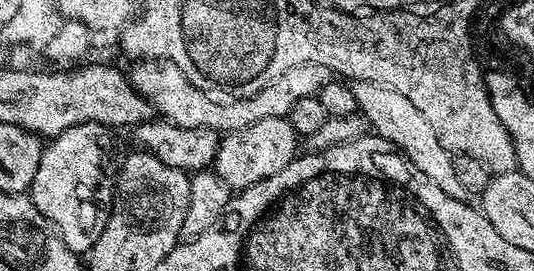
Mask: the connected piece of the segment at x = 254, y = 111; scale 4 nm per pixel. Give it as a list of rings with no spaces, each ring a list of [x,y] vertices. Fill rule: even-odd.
[[[139,60],[131,65],[134,66],[128,69],[130,83],[135,91],[149,103],[155,114],[171,121],[173,125],[212,129],[219,135],[240,131],[244,127],[252,127],[252,123],[256,123],[259,119],[289,117],[297,101],[317,95],[320,87],[324,87],[324,83],[332,79],[328,67],[318,62],[300,63],[297,67],[284,71],[284,75],[272,79],[272,83],[264,87],[264,91],[251,97],[235,97],[227,103],[225,100],[215,99],[211,94],[200,91],[200,87],[191,83],[184,75],[184,71],[176,67],[176,63]]]

